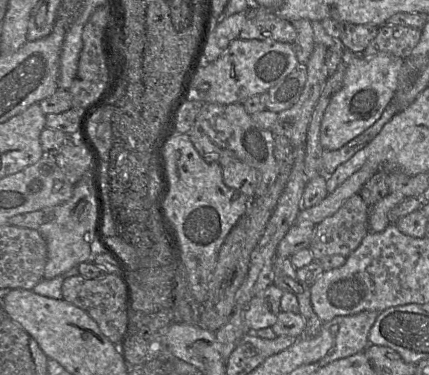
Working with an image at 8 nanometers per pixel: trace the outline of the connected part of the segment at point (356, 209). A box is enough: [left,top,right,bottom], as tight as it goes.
[308,193,370,261]

